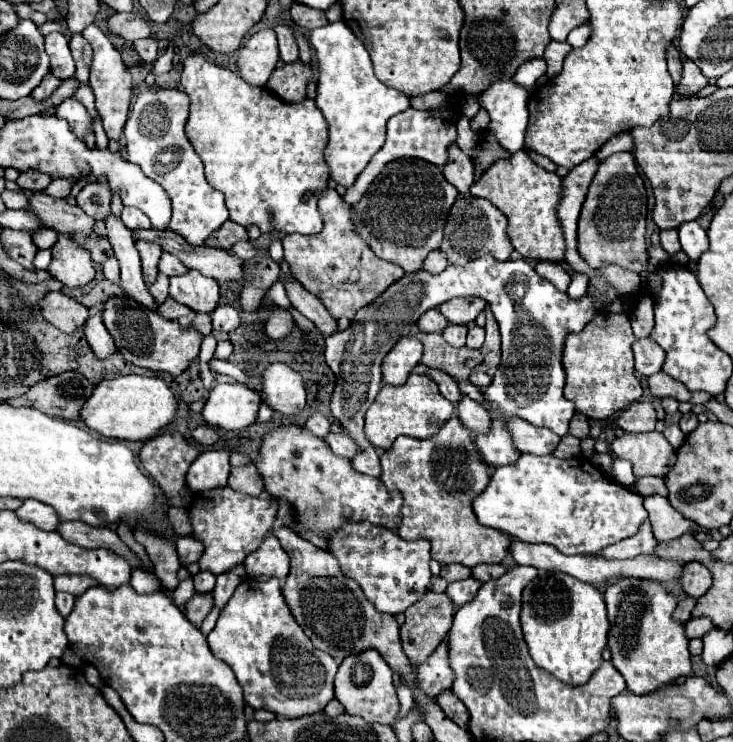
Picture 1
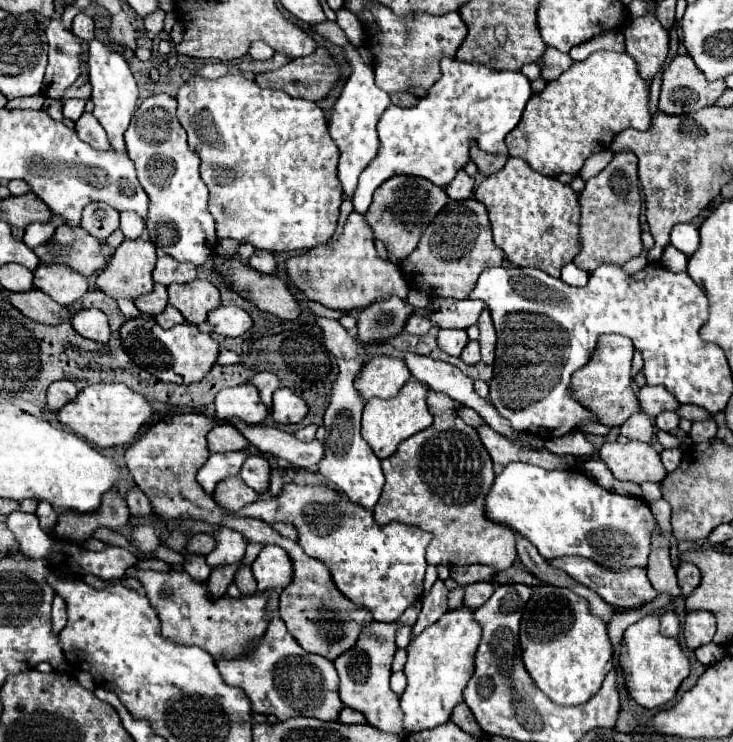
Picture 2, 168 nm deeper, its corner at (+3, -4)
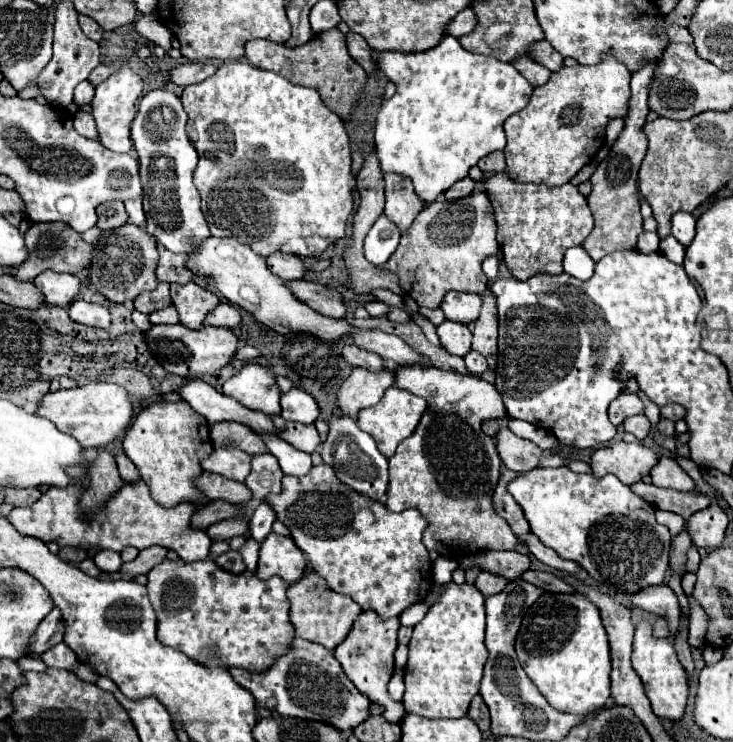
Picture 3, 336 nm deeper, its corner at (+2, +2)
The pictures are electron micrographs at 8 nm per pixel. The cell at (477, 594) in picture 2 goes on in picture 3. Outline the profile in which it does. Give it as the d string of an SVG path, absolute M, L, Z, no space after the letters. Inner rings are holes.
M481 571L476 579L475 586L484 597L490 597L490 595L500 593L500 591L506 587L506 583L508 583L506 577L500 577L500 575L494 575L494 573L487 571Z

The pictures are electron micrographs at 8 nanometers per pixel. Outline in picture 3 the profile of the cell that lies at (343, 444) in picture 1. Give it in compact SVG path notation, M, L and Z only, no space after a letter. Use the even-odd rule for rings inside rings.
M202 379L188 381L180 389L176 389L176 393L186 403L190 403L190 407L196 413L204 415L210 425L218 423L218 421L238 421L238 423L248 425L256 433L260 433L260 431L274 433L274 427L272 427L272 421L268 415L250 411L250 409L238 405L238 401L216 391L210 383L202 381Z

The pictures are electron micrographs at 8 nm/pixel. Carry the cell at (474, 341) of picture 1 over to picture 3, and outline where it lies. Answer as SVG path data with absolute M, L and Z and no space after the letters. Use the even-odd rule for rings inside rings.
M470 351L470 353L464 357L464 361L466 361L468 371L470 371L470 373L474 373L474 375L484 375L484 373L486 373L486 369L488 369L486 359L484 359L482 355L474 353L474 351Z

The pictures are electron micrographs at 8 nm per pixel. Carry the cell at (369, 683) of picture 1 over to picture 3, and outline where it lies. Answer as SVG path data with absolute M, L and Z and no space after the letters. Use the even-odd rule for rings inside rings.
M362 611L354 619L354 625L352 625L350 633L346 635L346 639L334 649L334 657L340 661L344 673L352 679L356 689L360 693L368 695L370 701L380 703L386 709L384 717L390 723L398 723L406 715L406 711L402 709L402 703L392 701L388 691L386 691L388 681L394 673L394 651L396 651L396 645L398 645L398 639L396 639L398 627L400 627L398 617L390 617L390 619L384 621L374 611Z

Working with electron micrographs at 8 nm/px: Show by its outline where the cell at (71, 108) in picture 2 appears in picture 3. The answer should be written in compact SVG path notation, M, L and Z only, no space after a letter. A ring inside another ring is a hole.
M82 81L78 87L76 87L76 91L74 91L74 103L76 105L86 105L86 103L90 103L92 101L92 97L94 97L94 85L90 83L90 81Z

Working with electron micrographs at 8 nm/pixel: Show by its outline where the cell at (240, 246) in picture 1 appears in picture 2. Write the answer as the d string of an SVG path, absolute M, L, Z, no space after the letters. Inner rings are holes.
M259 251L249 259L249 265L261 273L275 273L275 259L269 251Z

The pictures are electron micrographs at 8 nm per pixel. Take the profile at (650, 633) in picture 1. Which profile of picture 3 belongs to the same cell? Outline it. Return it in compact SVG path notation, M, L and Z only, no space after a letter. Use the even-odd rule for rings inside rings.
M640 621L634 635L634 651L632 651L632 667L644 683L644 691L652 703L652 711L660 719L678 721L684 717L686 701L688 701L688 679L678 661L674 645L670 639L654 639L652 625L648 621Z

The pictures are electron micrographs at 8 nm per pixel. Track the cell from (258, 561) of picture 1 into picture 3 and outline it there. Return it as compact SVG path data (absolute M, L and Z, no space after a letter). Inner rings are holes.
M270 533L260 547L260 559L256 577L270 579L274 575L282 577L286 583L296 583L302 579L308 563L304 553L294 545L294 541L286 535Z

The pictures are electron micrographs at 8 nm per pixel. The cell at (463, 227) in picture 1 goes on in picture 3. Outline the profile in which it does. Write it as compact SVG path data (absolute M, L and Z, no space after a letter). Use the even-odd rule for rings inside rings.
M472 193L470 197L462 201L436 201L432 207L428 205L418 213L414 223L406 233L402 233L400 245L386 261L386 265L380 265L384 271L390 271L398 277L398 285L402 287L404 293L408 293L420 307L428 309L438 309L444 301L444 295L448 291L470 291L470 293L482 293L486 291L488 279L482 273L482 261L490 255L498 253L498 243L496 243L496 221L494 221L494 211L492 205L486 197L486 193Z

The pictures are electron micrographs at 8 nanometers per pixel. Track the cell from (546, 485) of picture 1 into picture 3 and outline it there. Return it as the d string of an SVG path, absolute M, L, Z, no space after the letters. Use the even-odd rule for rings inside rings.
M568 467L532 469L528 473L522 473L520 479L512 481L508 485L508 491L522 505L532 533L546 547L554 549L562 559L578 563L590 573L594 581L606 585L610 591L638 593L646 587L664 583L672 535L668 535L668 527L656 521L654 507L646 505L646 501L642 501L642 497L638 497L630 487L622 485L618 477L606 475L602 479L594 479L592 475L572 473Z

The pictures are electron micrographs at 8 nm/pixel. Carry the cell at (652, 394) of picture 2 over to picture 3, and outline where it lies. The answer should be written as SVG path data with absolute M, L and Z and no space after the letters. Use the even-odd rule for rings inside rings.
M620 393L608 407L608 417L612 421L612 425L620 425L626 417L630 415L638 415L642 413L642 401L638 395L630 395L630 393Z

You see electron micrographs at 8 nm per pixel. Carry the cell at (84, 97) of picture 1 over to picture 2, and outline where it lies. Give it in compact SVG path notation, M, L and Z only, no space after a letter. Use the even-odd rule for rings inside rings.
M83 113L79 117L79 121L75 123L75 131L79 135L79 139L83 139L85 143L89 143L93 149L111 149L107 133L103 131L101 123L95 119L93 113Z

